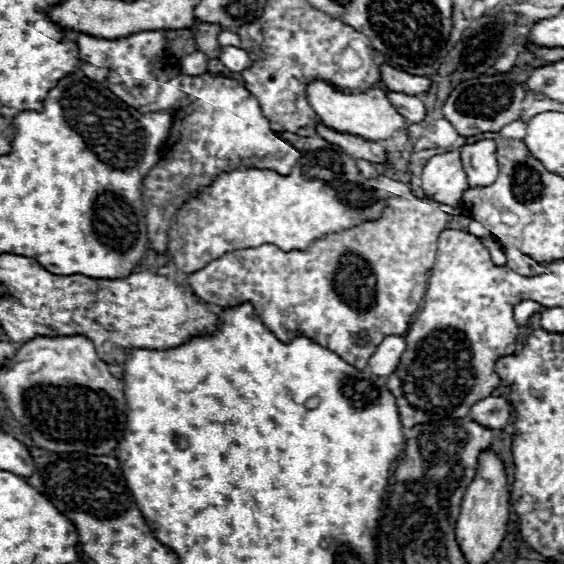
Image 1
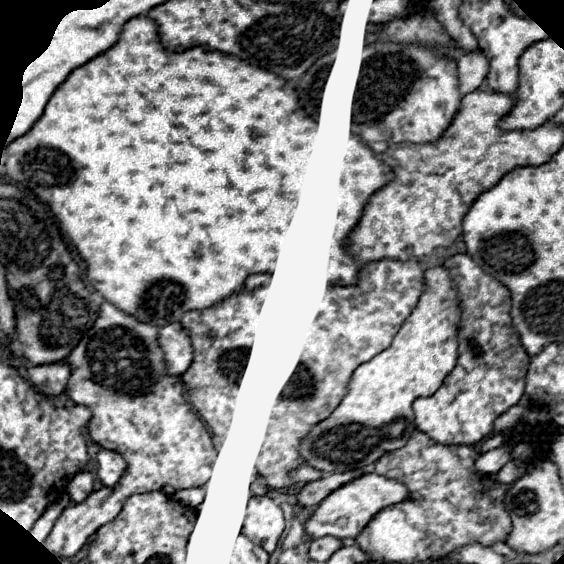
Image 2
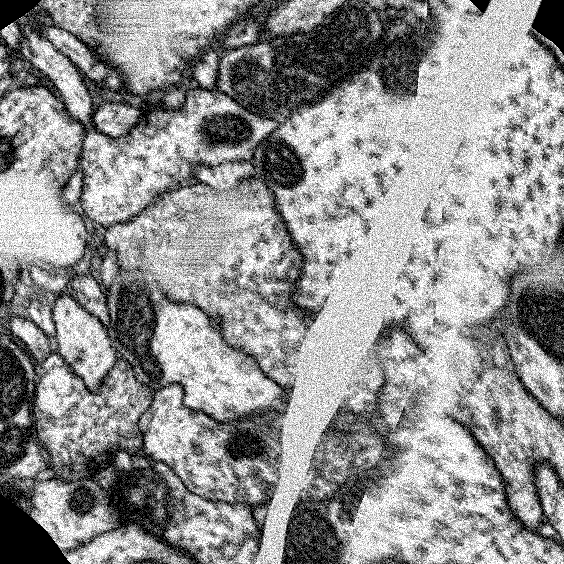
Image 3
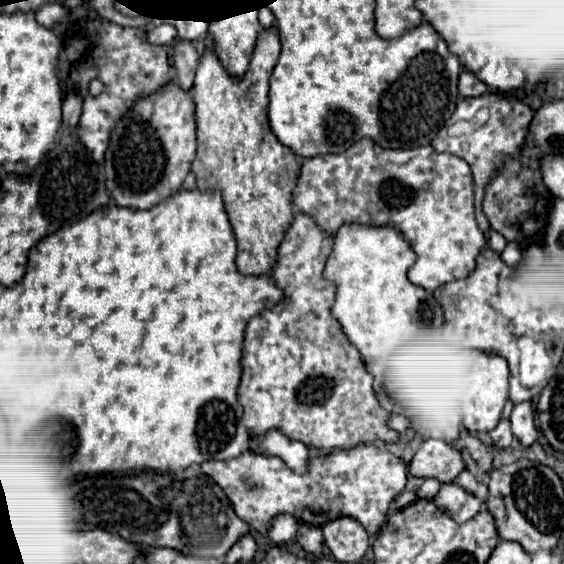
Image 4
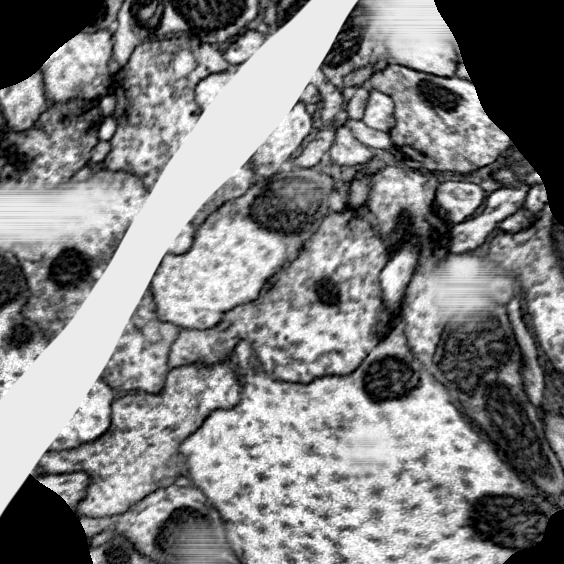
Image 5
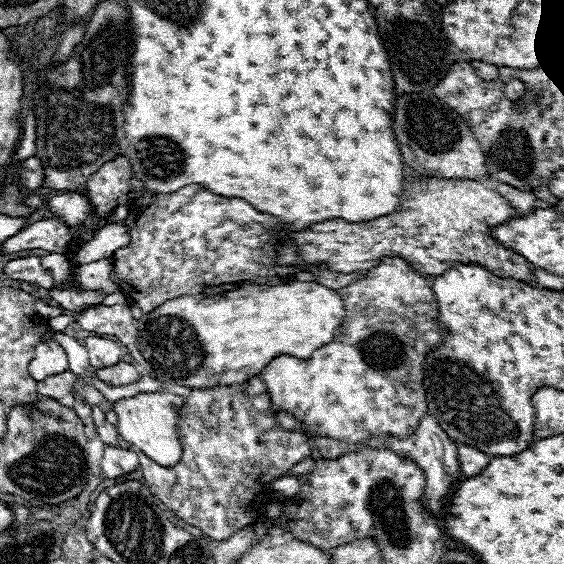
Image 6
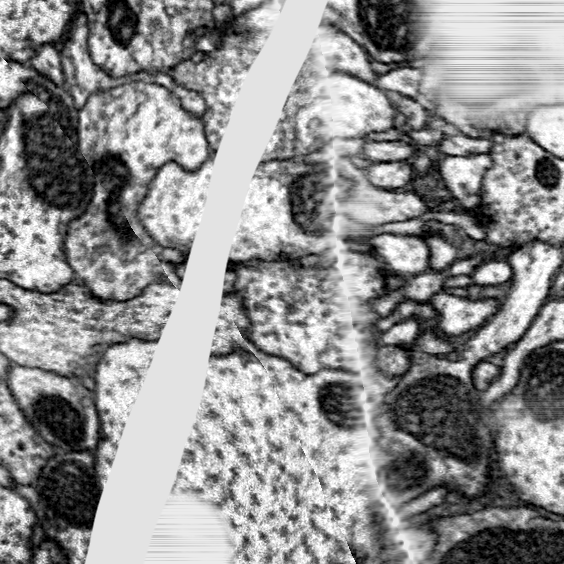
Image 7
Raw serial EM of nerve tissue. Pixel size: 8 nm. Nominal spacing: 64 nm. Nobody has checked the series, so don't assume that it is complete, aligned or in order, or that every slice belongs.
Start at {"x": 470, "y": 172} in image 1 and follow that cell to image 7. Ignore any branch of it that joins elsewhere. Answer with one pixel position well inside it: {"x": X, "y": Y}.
{"x": 462, "y": 172}

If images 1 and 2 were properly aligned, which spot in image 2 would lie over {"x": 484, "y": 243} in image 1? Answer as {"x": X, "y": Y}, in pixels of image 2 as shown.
{"x": 184, "y": 488}

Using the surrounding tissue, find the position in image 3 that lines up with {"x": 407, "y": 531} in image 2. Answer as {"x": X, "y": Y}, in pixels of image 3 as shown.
{"x": 62, "y": 405}

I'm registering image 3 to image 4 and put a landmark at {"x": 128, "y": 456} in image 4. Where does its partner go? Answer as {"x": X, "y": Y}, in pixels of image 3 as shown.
{"x": 335, "y": 96}

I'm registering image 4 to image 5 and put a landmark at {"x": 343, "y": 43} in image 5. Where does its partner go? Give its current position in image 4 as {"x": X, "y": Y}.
{"x": 528, "y": 497}

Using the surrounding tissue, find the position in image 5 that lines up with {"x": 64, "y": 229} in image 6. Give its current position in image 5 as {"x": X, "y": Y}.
{"x": 454, "y": 253}

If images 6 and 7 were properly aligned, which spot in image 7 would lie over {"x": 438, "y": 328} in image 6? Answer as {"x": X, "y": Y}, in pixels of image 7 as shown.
{"x": 70, "y": 232}

